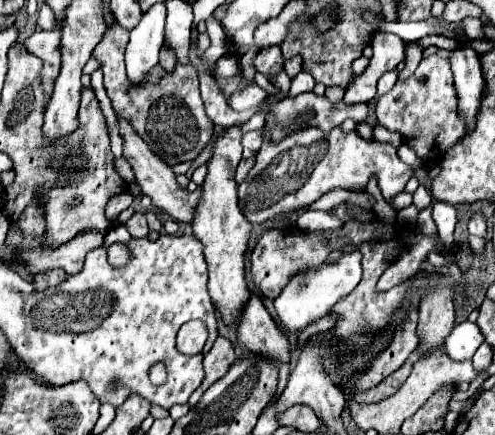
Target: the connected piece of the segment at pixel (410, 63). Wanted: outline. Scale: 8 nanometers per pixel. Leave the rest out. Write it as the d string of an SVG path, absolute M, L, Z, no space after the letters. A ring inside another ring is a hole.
M417 41L413 43L405 43L405 69L399 73L399 81L405 81L405 77L409 77L409 73L413 73L421 61L421 47Z

